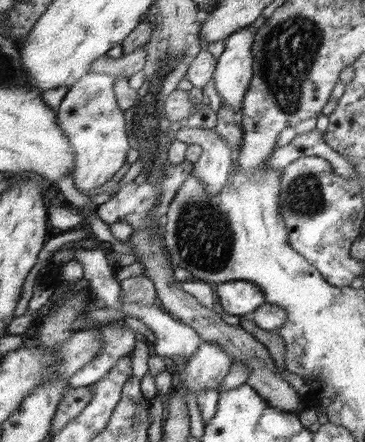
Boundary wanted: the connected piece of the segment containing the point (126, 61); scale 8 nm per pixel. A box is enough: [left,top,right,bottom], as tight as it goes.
[90,49,146,78]

